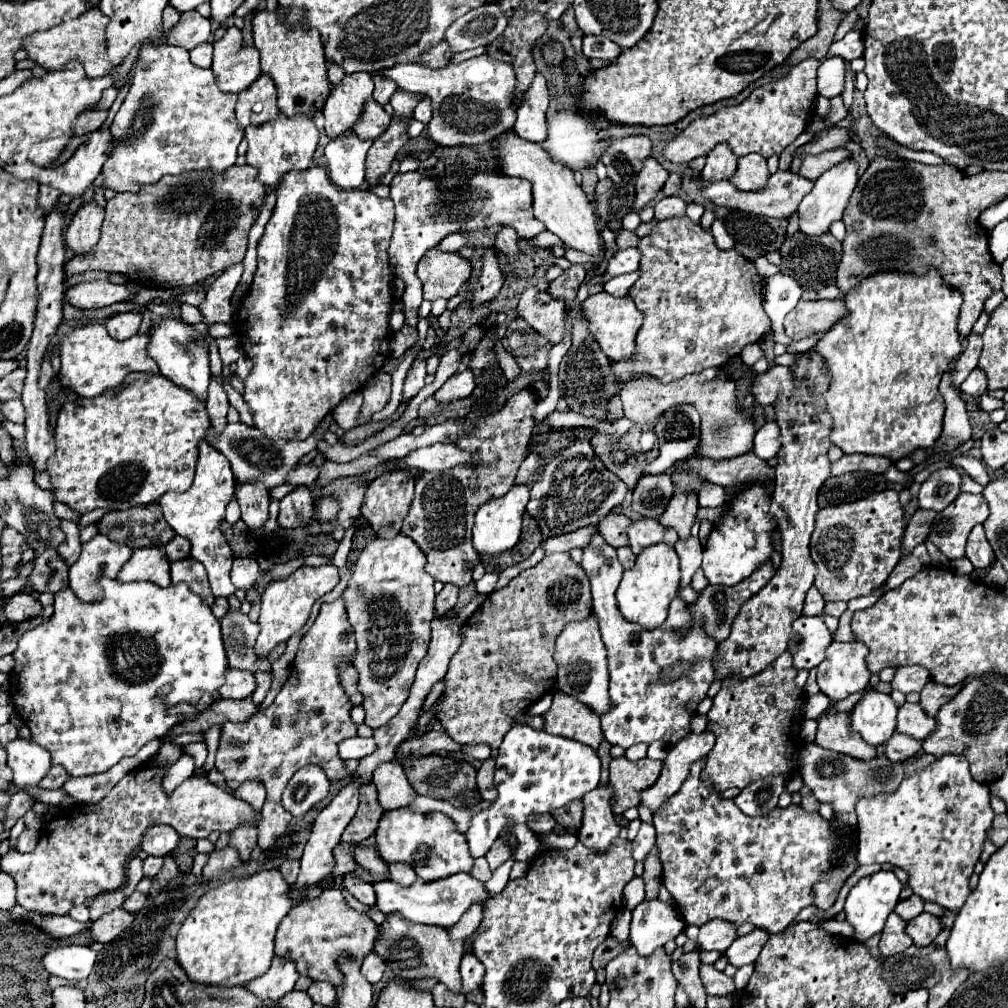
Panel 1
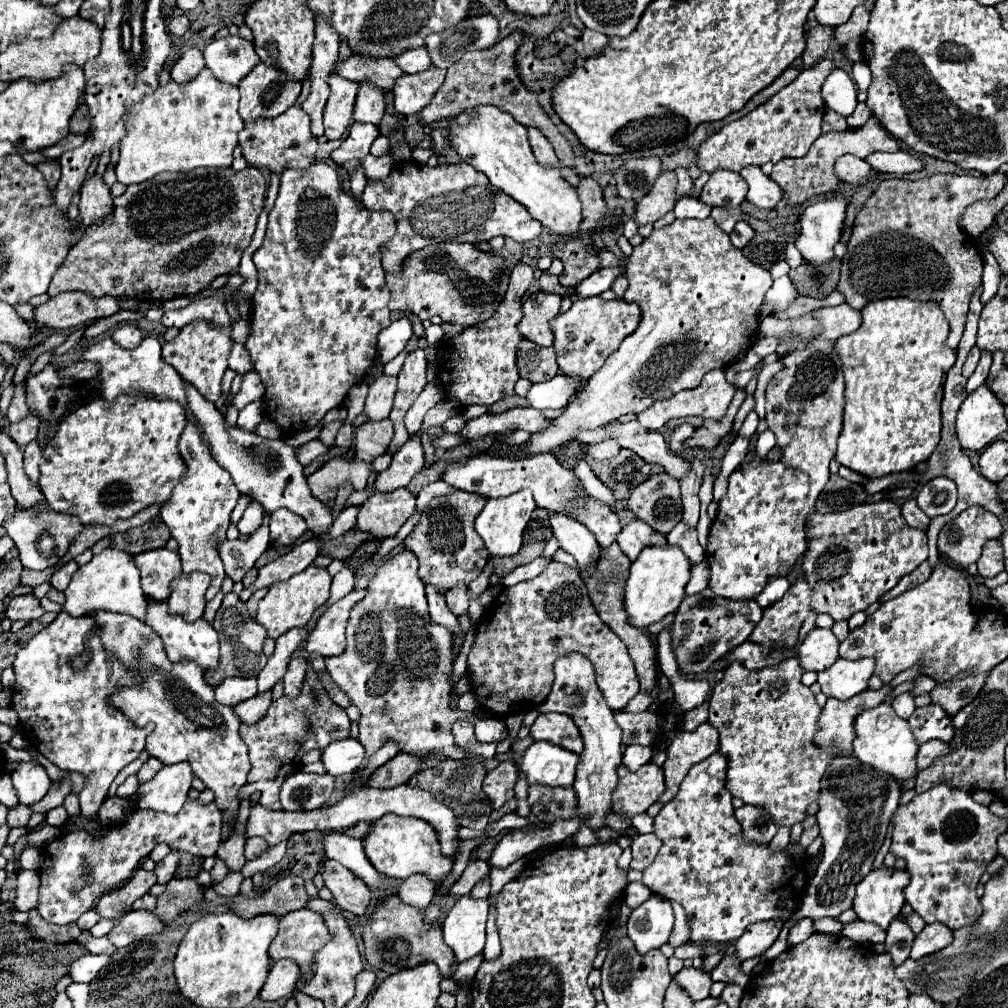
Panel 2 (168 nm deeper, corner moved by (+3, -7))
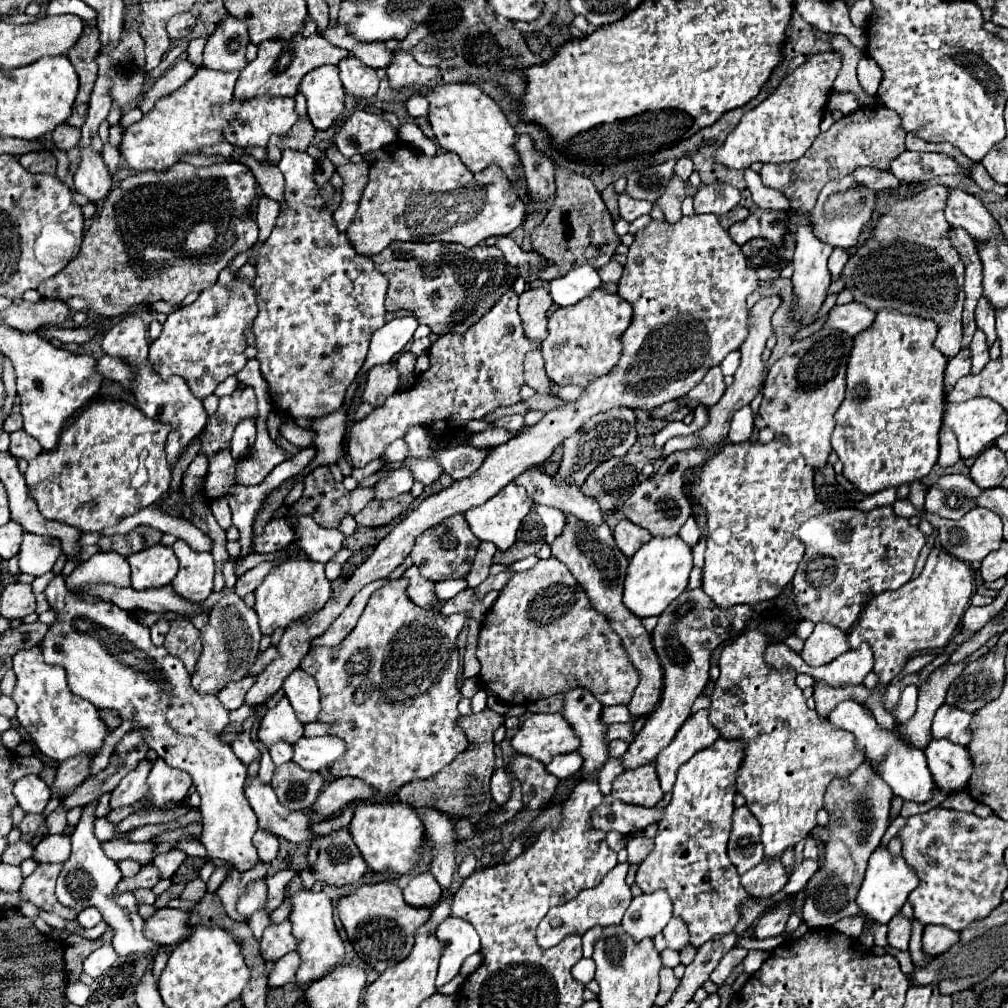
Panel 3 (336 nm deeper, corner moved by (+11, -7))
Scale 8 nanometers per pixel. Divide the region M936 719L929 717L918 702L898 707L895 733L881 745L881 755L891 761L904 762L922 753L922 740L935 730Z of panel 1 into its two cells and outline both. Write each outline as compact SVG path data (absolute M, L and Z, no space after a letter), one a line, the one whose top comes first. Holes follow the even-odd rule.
M905 702L898 707L895 732L923 740L935 730L936 719L929 717L918 702Z
M895 732L879 751L891 761L904 762L922 753L922 740Z

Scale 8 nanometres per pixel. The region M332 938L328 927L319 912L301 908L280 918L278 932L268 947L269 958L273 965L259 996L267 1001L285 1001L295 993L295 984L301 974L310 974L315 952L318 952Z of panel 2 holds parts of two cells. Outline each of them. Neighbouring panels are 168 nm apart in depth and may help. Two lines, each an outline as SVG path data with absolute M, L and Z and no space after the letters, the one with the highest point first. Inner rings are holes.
M301 908L280 918L278 932L268 947L272 961L294 960L302 974L310 974L315 952L332 938L319 912Z
M294 960L273 961L259 996L267 1001L285 1001L295 993L295 984L301 976L300 967Z

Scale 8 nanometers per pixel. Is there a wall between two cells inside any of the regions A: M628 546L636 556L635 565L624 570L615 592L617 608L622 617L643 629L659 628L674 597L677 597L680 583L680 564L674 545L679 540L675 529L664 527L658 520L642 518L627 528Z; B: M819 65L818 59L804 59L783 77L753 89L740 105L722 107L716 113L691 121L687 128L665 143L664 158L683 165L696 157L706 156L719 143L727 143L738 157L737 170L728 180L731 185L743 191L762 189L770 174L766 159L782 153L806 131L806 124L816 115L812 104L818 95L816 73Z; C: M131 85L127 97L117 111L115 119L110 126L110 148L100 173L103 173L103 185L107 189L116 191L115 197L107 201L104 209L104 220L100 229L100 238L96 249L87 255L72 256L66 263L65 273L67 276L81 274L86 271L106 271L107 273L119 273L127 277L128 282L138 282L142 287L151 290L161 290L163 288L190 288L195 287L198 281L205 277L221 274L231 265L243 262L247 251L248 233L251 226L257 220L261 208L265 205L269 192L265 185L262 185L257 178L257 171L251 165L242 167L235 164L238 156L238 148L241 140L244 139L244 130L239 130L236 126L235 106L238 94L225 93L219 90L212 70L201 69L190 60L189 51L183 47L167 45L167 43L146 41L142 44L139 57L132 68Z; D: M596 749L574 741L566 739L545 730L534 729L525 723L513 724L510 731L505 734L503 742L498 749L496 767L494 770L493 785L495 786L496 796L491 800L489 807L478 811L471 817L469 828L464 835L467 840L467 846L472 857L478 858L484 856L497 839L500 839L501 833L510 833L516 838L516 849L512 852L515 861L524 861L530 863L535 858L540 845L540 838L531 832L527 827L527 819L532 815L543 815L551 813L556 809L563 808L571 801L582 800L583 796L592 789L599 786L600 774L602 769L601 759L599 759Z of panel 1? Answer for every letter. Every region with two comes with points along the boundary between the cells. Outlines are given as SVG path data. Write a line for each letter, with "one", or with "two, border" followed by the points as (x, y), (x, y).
A: two, border (673, 547), (659, 542), (647, 546), (636, 556)
B: two, border (738, 158), (749, 152), (757, 152), (765, 159)
C: two, border (235, 165), (220, 173), (206, 169), (166, 174), (136, 192), (117, 193)
D: one

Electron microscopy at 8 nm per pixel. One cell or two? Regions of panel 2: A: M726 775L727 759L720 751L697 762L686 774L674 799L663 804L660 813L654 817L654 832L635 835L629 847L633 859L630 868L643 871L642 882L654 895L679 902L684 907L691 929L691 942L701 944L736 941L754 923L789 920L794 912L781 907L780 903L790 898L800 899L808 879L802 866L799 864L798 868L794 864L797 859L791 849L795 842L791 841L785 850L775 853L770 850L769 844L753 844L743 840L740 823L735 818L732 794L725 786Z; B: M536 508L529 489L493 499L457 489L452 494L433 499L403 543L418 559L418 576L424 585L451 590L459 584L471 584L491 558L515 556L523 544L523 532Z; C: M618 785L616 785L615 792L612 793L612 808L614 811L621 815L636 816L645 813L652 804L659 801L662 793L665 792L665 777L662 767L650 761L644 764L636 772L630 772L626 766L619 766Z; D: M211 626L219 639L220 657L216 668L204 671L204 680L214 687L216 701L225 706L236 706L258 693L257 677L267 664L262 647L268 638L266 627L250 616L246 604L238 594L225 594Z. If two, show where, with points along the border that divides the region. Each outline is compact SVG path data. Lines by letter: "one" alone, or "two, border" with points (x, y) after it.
A: two, border (653, 832), (661, 842), (660, 847), (654, 859), (643, 871)
B: two, border (487, 499), (474, 518), (474, 528), (491, 557)
C: one
D: two, border (256, 677), (228, 676), (214, 687)

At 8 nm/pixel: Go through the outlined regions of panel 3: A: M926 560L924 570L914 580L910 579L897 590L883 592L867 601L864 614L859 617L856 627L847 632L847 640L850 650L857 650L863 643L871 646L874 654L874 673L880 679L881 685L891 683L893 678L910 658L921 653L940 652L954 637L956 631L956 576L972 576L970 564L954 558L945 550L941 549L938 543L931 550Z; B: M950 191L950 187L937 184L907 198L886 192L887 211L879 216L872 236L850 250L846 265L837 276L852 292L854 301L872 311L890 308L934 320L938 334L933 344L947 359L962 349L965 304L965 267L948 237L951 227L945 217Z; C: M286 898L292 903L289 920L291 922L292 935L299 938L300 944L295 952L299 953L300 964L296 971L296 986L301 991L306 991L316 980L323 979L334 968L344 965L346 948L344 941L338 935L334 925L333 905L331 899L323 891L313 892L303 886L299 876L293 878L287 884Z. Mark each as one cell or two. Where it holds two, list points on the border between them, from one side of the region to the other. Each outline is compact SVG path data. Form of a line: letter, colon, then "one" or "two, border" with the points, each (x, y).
A: one
B: one
C: one

